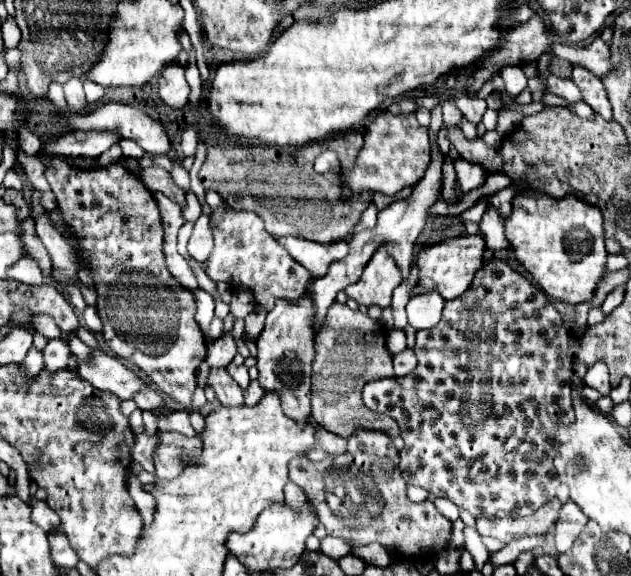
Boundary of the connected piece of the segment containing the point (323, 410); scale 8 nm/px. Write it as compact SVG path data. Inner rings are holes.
M334 302L328 308L326 324L318 330L318 336L316 336L316 360L312 370L312 418L324 430L344 438L348 438L354 430L362 426L380 426L372 430L390 434L396 448L402 450L404 440L400 436L400 428L390 428L388 416L368 410L360 396L360 388L366 382L394 376L392 354L386 348L386 332L382 330L378 322L368 318L370 318L368 314L362 314L360 310L352 310L348 308L348 304ZM348 372L354 372L354 374L348 374ZM382 418L386 418L386 422L382 422Z

